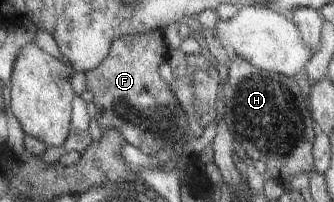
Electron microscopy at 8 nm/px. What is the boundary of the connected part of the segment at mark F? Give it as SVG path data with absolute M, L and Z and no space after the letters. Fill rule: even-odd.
M157 29L123 35L111 42L107 55L97 67L83 73L86 89L93 94L94 118L100 131L113 129L127 143L150 156L161 149L170 152L173 143L187 131L183 109L157 73L159 65L166 62L168 50L162 32Z

